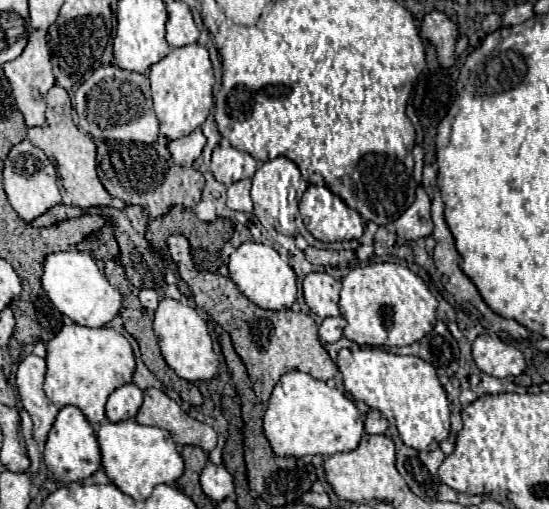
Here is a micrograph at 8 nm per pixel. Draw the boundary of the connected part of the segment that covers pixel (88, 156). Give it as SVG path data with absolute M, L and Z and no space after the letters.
M65 90L61 92L51 92L49 98L49 110L47 110L47 122L39 128L29 128L27 138L31 140L33 146L41 148L47 158L55 164L57 174L63 182L63 204L69 206L79 206L79 208L91 208L91 206L113 206L113 196L103 188L99 176L97 176L97 160L95 160L95 142L91 136L83 134L77 130L71 118L71 108L69 108L69 96Z

